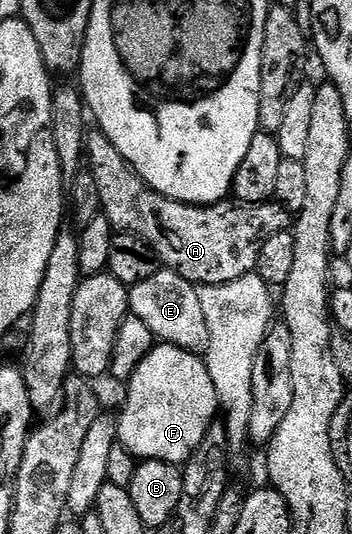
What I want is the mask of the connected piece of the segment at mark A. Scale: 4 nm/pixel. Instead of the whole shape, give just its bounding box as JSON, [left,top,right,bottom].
[84,129,294,287]

